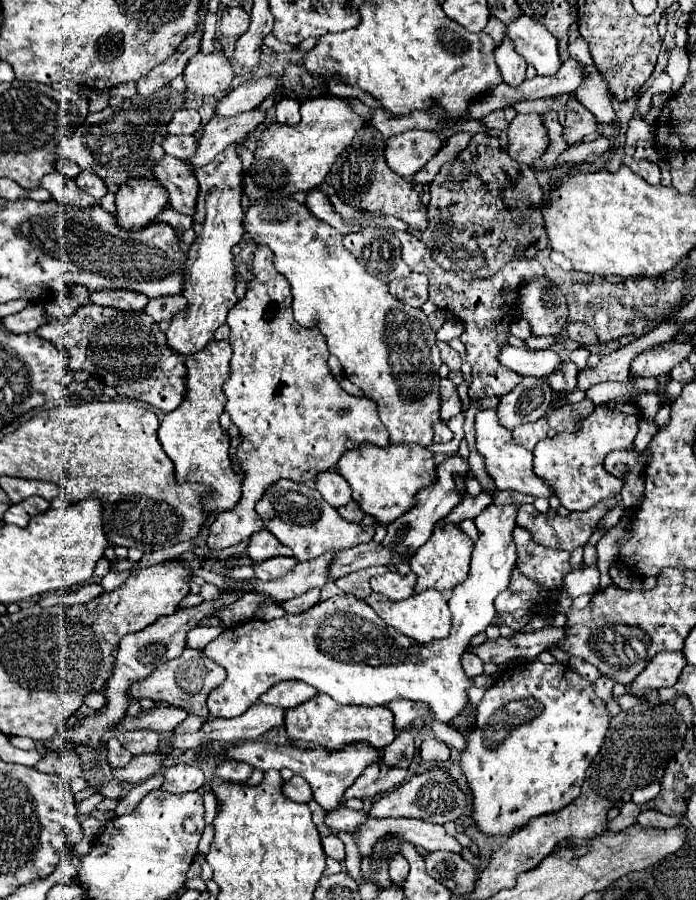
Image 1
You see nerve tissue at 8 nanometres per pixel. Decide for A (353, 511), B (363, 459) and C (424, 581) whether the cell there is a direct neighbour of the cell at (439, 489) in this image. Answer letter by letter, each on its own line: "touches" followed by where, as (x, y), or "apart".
A: apart
B: touches (415, 497)
C: touches (430, 536)

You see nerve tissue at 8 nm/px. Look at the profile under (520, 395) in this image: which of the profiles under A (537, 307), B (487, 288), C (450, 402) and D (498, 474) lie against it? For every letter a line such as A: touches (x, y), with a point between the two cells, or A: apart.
A: apart
B: touches (513, 387)
C: apart
D: touches (499, 421)

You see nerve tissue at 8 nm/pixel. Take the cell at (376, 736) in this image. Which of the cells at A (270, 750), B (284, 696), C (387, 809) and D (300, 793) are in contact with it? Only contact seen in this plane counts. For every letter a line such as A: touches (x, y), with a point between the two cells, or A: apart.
A: touches (351, 742)
B: touches (302, 702)
C: apart
D: apart

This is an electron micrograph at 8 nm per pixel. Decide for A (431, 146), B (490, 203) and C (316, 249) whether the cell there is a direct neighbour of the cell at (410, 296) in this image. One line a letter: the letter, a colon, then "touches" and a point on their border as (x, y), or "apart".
A: apart
B: apart
C: touches (399, 299)

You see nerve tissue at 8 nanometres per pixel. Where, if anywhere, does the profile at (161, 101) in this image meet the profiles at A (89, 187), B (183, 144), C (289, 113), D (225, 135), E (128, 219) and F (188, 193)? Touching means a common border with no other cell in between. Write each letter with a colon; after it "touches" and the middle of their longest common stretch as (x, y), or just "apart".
A: touches (96, 174)
B: touches (162, 146)
C: apart
D: apart
E: touches (137, 179)
F: touches (156, 165)

